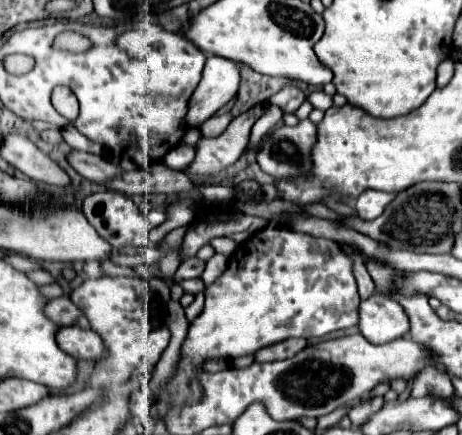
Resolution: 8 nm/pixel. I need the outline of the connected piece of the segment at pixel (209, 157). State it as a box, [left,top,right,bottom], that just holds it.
[187,102,269,176]

